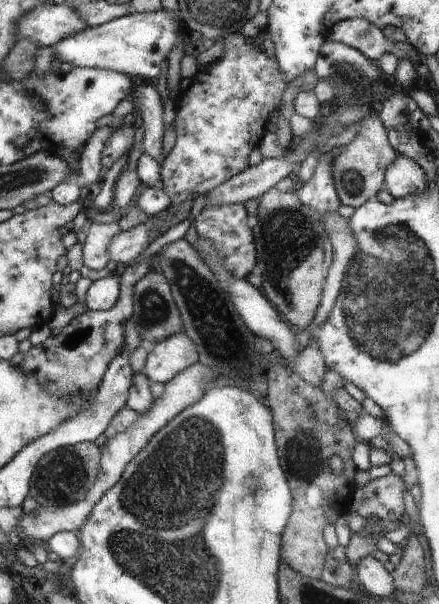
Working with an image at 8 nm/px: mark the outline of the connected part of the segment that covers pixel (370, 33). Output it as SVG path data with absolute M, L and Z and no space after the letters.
M345 19L334 24L334 27L327 33L327 40L341 43L357 50L370 58L372 61L378 61L385 53L391 54L391 42L383 35L379 27L370 24L365 19Z

